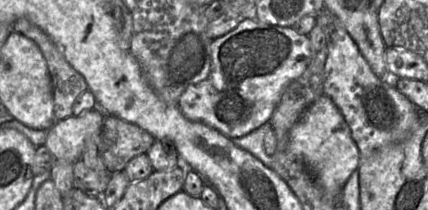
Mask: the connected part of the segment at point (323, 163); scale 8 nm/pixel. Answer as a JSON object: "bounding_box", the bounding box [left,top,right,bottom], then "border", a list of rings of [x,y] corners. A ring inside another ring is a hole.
{"bounding_box":[288,95,360,193],"border":[[[326,95],[319,96],[292,126],[288,134],[289,150],[311,171],[315,180],[331,193],[340,193],[360,160],[359,149],[341,111]]]}

